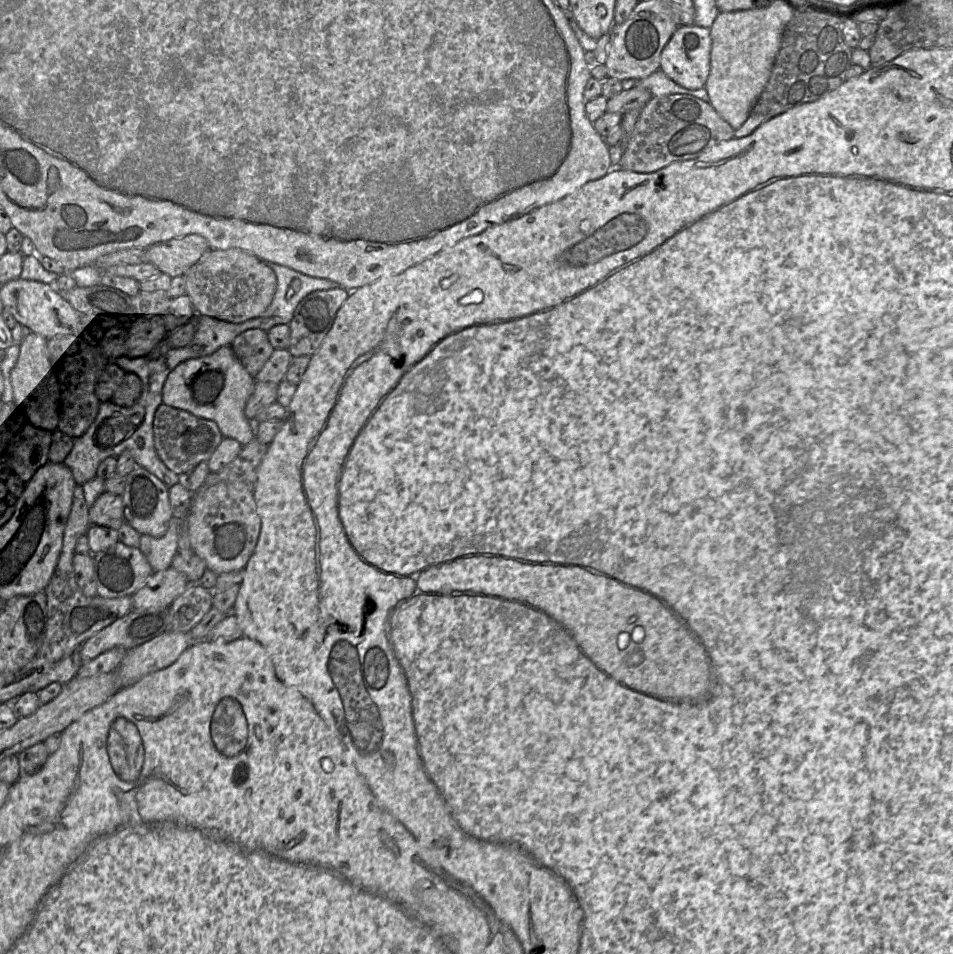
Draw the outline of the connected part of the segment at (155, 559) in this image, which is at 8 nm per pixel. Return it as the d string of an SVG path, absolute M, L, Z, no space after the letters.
M173 515L168 529L162 537L156 538L148 534L140 535L139 548L155 572L165 570L171 566L178 547L181 523L182 520Z

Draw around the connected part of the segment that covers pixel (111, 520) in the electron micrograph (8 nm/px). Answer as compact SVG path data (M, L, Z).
M104 492L89 507L90 524L106 526L118 530L124 523L123 500L121 495Z

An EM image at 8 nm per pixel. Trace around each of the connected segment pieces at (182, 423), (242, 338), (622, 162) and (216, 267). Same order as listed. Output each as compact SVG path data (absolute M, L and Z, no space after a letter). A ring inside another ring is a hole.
M158 406L153 420L154 446L159 458L177 475L188 472L201 462L207 462L224 436L213 420L199 418L190 412L168 406Z
M253 328L235 337L231 348L251 377L255 377L274 351L267 332Z
M689 94L652 96L641 109L615 168L639 173L655 172L674 162L698 158L712 146L733 138L734 132L709 102Z
M210 248L182 276L196 314L232 323L243 323L262 315L277 288L277 278L269 264L241 249Z

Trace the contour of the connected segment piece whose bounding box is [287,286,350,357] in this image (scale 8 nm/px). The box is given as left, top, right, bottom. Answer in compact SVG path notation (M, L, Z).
M337 286L313 291L300 301L288 324L290 344L287 350L292 357L311 357L315 354L349 293L348 290Z

